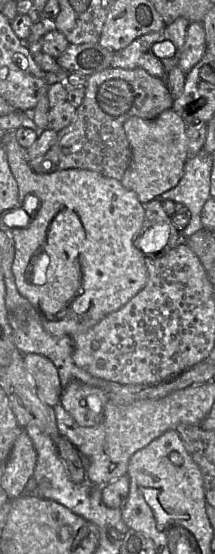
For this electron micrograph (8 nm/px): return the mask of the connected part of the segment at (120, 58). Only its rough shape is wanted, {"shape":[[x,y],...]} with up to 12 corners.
{"shape":[[150,32],[114,53],[111,67],[142,68],[165,78],[153,46],[164,41]]}

